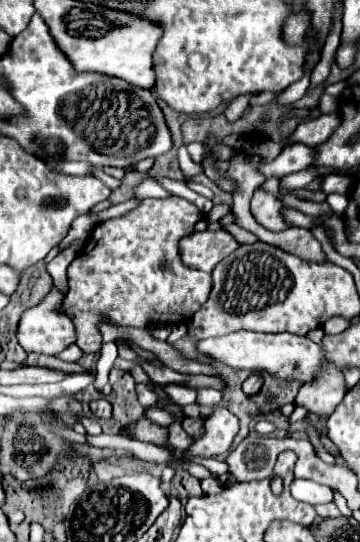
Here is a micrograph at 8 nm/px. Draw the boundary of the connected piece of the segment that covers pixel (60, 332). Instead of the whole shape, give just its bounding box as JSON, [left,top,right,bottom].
[18,287,76,355]

